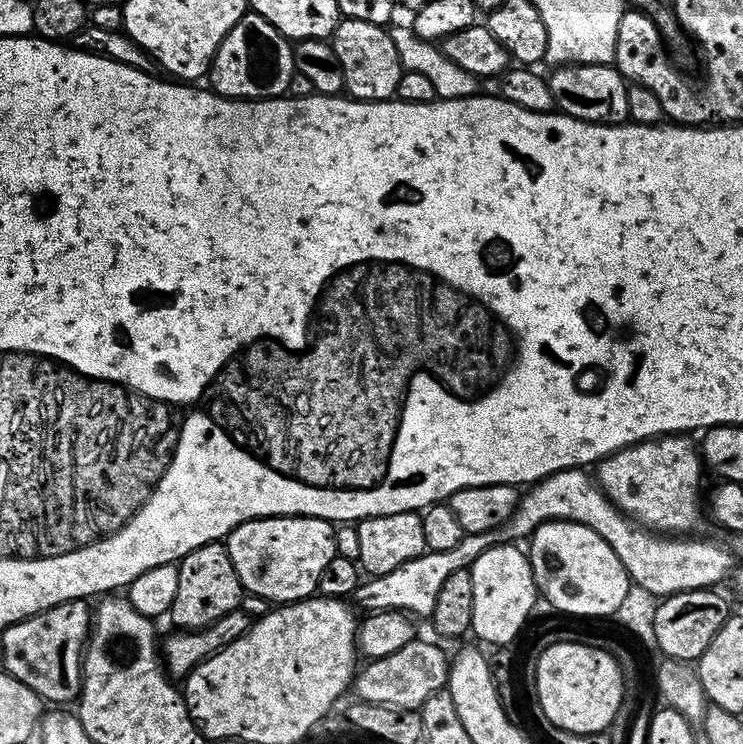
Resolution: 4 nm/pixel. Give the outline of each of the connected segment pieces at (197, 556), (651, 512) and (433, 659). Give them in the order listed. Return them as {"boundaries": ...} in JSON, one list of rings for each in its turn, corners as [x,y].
{"boundaries":[[[[211,540],[208,544],[190,550],[176,564],[178,570],[178,590],[174,594],[174,602],[170,606],[167,619],[176,623],[180,630],[208,628],[218,618],[230,614],[230,610],[241,607],[240,596],[245,595],[240,584],[238,570],[234,570],[234,562],[230,562],[227,543]]],[[[669,434],[640,443],[619,452],[613,452],[610,460],[616,463],[616,492],[614,503],[621,512],[639,518],[647,527],[661,534],[692,534],[706,520],[706,508],[700,505],[701,454],[694,454],[698,447],[695,439],[686,442],[686,434]]],[[[417,638],[402,646],[401,650],[396,650],[394,654],[378,660],[371,659],[355,675],[352,688],[365,703],[387,704],[388,707],[417,711],[425,699],[447,685],[449,665],[448,655],[438,645]]]]}

